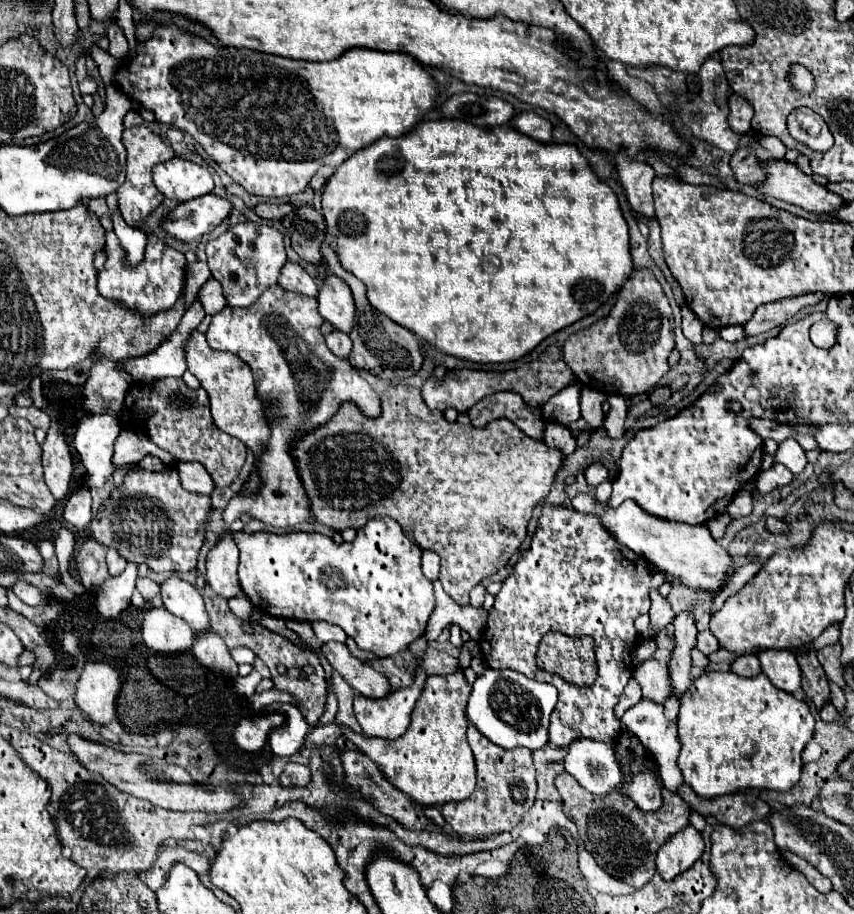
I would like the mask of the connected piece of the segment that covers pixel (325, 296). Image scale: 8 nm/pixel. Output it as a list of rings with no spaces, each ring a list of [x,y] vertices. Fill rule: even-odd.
[[[326,275],[318,291],[318,313],[338,331],[348,333],[354,321],[354,299],[350,287],[336,275]]]

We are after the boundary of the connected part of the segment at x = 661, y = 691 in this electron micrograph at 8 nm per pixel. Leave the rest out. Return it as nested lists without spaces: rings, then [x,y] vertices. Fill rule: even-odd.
[[[656,649],[650,659],[634,667],[632,677],[638,681],[644,699],[650,699],[654,703],[664,703],[670,697],[668,659],[670,659],[670,649]]]

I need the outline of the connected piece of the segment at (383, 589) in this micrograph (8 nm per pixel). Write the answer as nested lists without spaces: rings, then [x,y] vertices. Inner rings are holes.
[[[374,517],[370,523],[366,523],[366,527],[358,529],[358,535],[352,543],[342,545],[336,545],[330,537],[320,533],[246,535],[244,531],[238,531],[234,533],[234,539],[240,549],[240,585],[254,609],[282,619],[310,623],[328,621],[340,625],[362,651],[370,651],[378,657],[398,655],[406,651],[414,639],[424,635],[428,617],[434,609],[434,589],[420,569],[422,549],[402,533],[394,519]]]

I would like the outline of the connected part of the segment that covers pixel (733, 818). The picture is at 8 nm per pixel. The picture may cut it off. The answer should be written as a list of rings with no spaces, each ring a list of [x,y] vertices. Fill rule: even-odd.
[[[686,783],[680,787],[678,793],[690,805],[690,809],[698,811],[704,817],[714,815],[718,817],[720,823],[734,827],[734,829],[740,829],[758,819],[768,819],[772,811],[772,807],[766,801],[762,801],[756,795],[748,795],[748,793],[732,793],[732,795],[724,795],[718,799],[704,799],[696,795]]]

